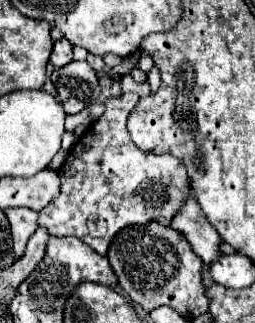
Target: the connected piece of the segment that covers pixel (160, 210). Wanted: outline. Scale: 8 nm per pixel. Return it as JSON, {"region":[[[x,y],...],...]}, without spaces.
{"region":[[[134,92],[106,100],[106,112],[68,152],[66,164],[60,168],[60,196],[42,208],[38,218],[38,226],[46,228],[50,236],[76,236],[94,252],[106,256],[110,242],[122,228],[150,222],[170,226],[174,212],[182,208],[182,200],[190,192],[182,160],[142,152],[126,130],[126,120],[138,100]]]}

